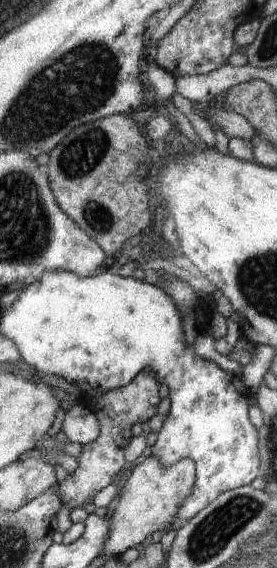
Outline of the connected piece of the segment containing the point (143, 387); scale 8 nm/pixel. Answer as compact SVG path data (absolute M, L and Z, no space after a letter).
M142 370L128 386L110 390L94 398L100 426L98 438L82 448L80 456L77 457L78 468L70 475L61 476L59 483L58 496L60 496L61 504L68 506L68 510L72 511L74 508L84 508L85 505L92 504L94 496L102 488L111 484L112 477L122 470L126 464L124 450L132 438L132 426L143 425L158 413L158 404L161 401L158 388L159 384L156 382L154 372Z

